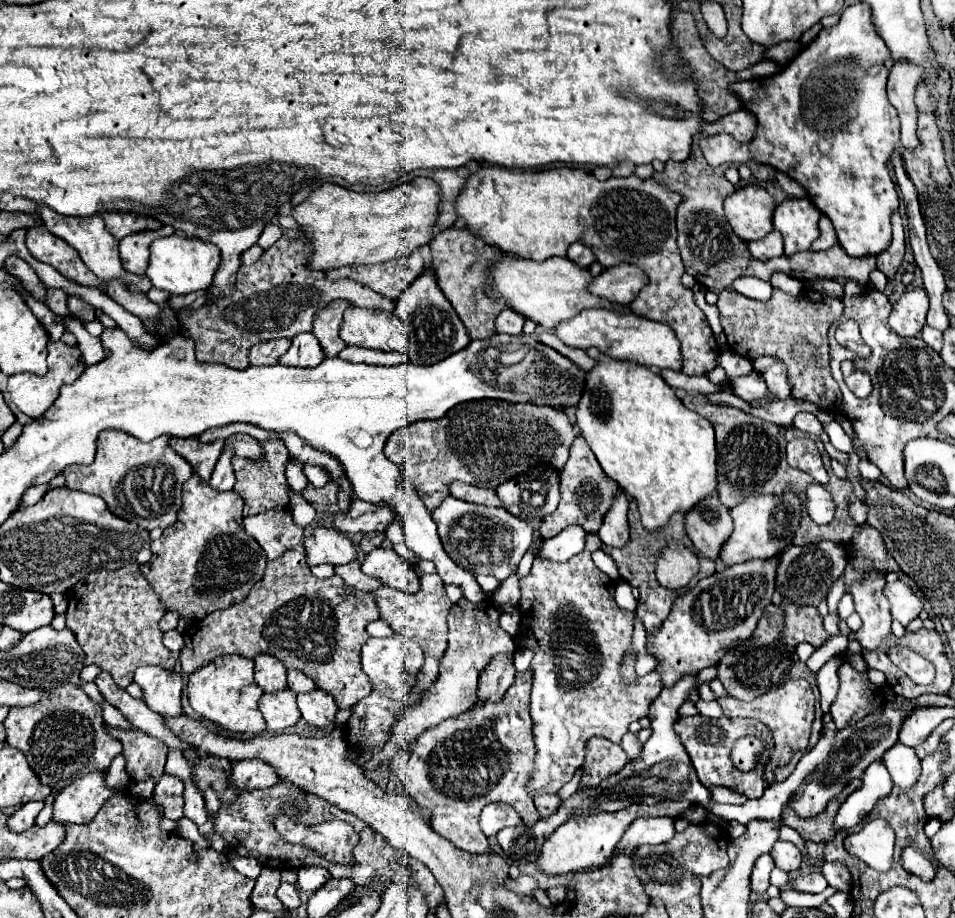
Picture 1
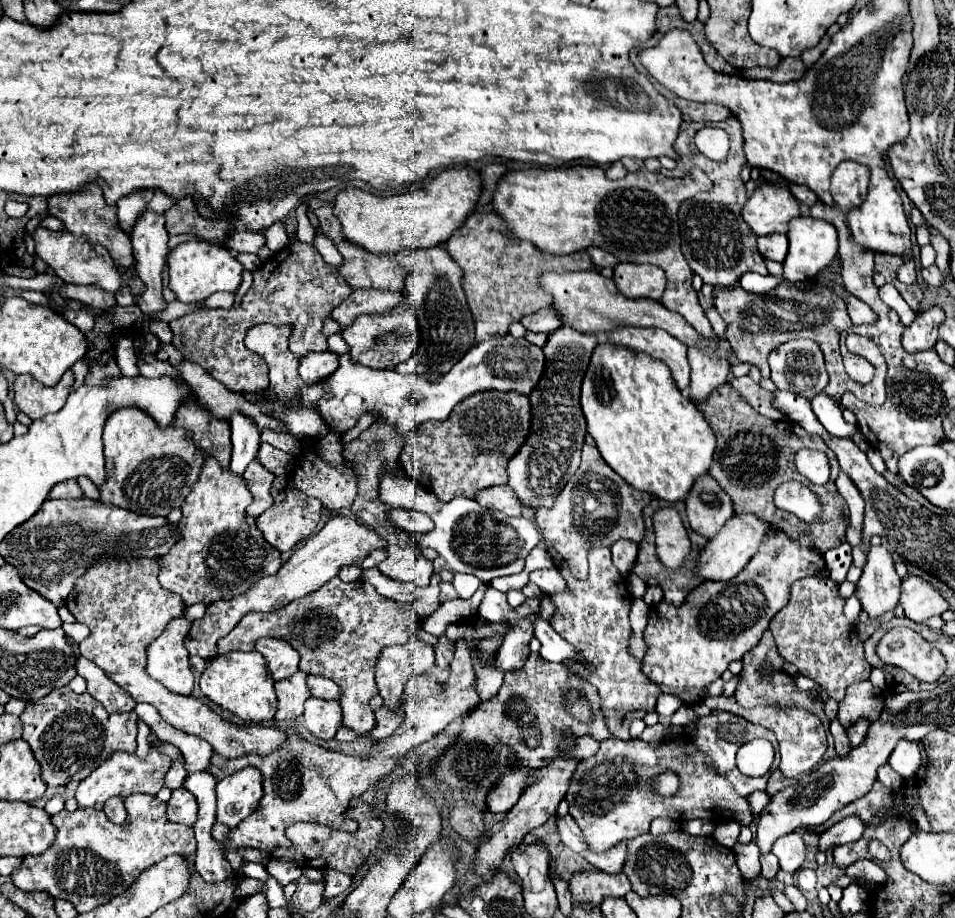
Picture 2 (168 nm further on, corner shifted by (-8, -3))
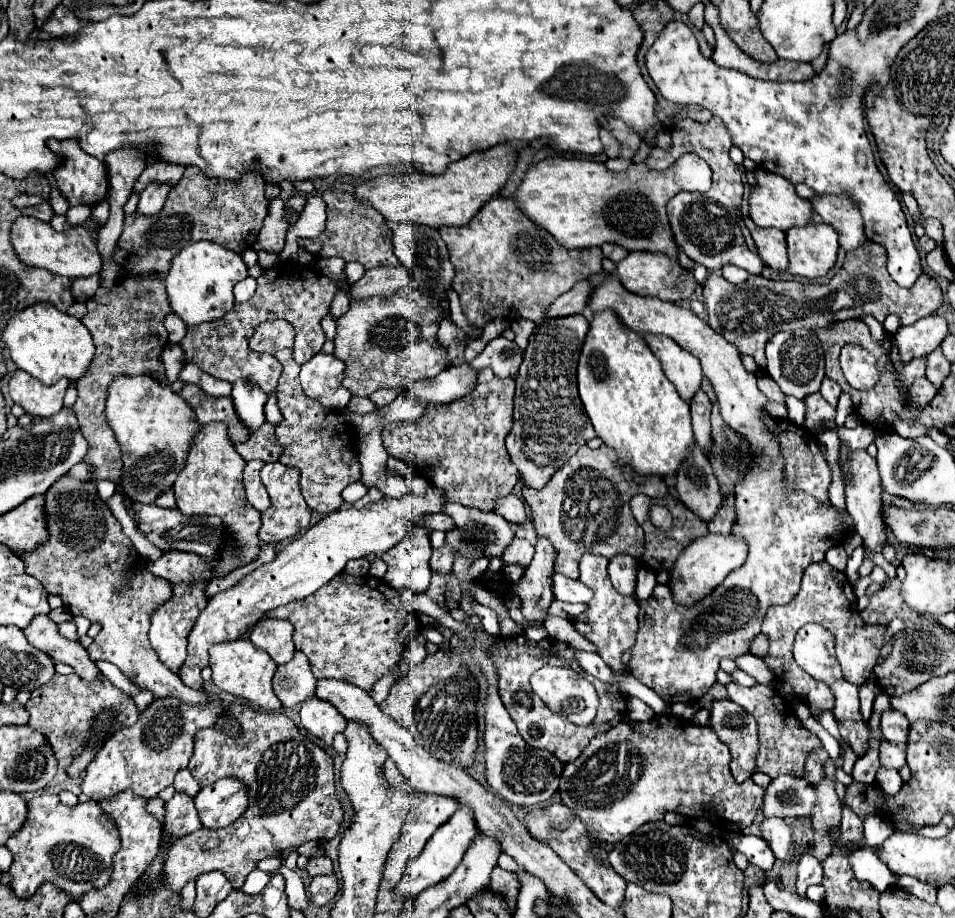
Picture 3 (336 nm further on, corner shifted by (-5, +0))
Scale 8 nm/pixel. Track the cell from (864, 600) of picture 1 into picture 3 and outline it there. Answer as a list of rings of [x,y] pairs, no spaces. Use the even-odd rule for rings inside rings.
[[[841,444],[841,458],[849,464],[849,478],[845,480],[845,506],[849,516],[853,518],[855,524],[855,532],[863,538],[863,544],[873,550],[873,552],[881,552],[883,542],[887,540],[885,534],[885,522],[883,522],[883,500],[881,500],[881,480],[879,480],[879,470],[875,464],[875,458],[871,458],[865,450],[861,452],[849,452],[849,448],[845,448]]]

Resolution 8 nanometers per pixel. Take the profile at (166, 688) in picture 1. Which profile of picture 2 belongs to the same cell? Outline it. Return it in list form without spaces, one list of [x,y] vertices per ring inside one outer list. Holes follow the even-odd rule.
[[[180,615],[148,647],[148,675],[178,695],[190,695],[194,685],[188,651],[184,647],[188,631],[190,621]]]

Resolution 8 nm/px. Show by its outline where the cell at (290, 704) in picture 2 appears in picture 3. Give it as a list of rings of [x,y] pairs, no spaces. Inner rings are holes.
[[[295,652],[295,656],[287,664],[281,664],[273,676],[273,690],[285,708],[293,708],[293,706],[309,700],[315,694],[315,686],[317,686],[317,678],[313,676],[307,656],[303,652]]]

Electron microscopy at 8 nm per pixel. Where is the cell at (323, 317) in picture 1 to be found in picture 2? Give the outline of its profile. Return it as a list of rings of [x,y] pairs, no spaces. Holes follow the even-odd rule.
[[[356,289],[346,301],[332,309],[330,319],[340,323],[340,331],[344,331],[344,327],[348,327],[358,315],[386,313],[392,307],[400,305],[402,299],[402,293],[390,293],[380,289]]]

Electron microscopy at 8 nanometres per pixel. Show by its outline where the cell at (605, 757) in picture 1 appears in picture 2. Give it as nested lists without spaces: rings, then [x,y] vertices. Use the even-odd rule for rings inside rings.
[[[686,735],[676,741],[662,741],[656,747],[640,739],[630,739],[626,743],[614,737],[600,743],[600,751],[592,759],[582,761],[576,769],[572,779],[574,791],[568,791],[566,795],[570,815],[580,823],[580,831],[584,831],[588,851],[604,853],[624,839],[644,835],[650,829],[650,821],[656,817],[674,821],[710,819],[714,823],[736,819],[740,825],[750,825],[752,813],[746,799],[738,797],[724,777],[712,773],[704,765],[704,759],[706,757]],[[666,769],[674,769],[680,775],[680,791],[674,799],[650,793],[650,781]],[[586,785],[588,791],[582,791]]]

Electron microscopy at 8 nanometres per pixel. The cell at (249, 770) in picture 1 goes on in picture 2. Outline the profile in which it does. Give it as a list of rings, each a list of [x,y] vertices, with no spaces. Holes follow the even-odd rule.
[[[244,767],[218,781],[216,795],[216,821],[228,827],[236,827],[242,819],[256,811],[264,795],[262,775],[256,767]]]

